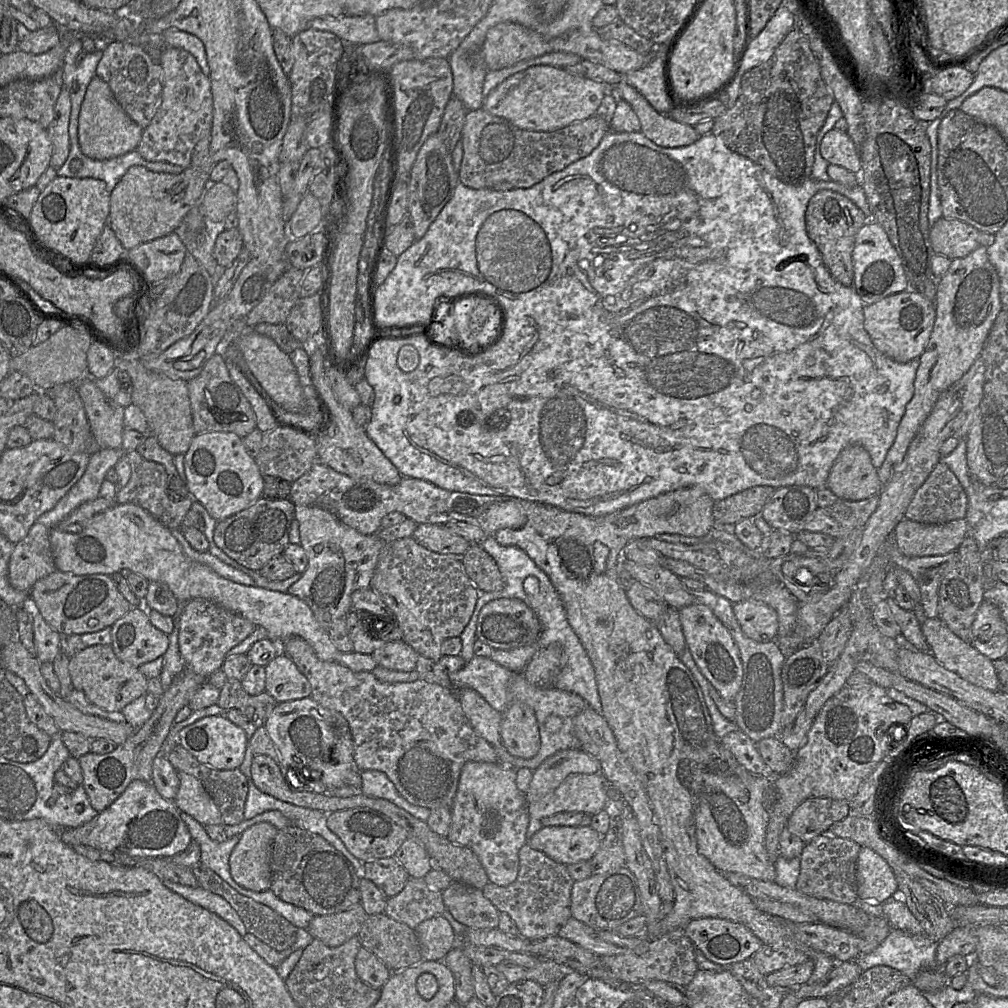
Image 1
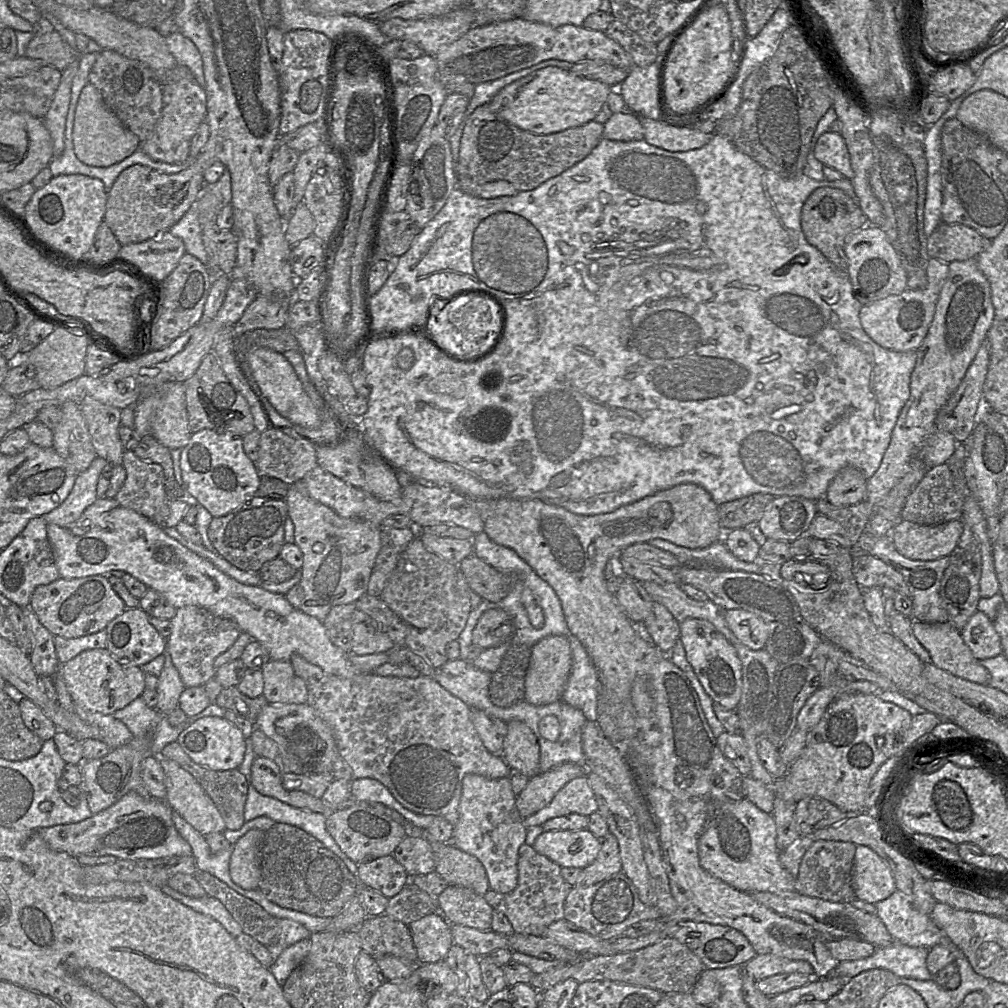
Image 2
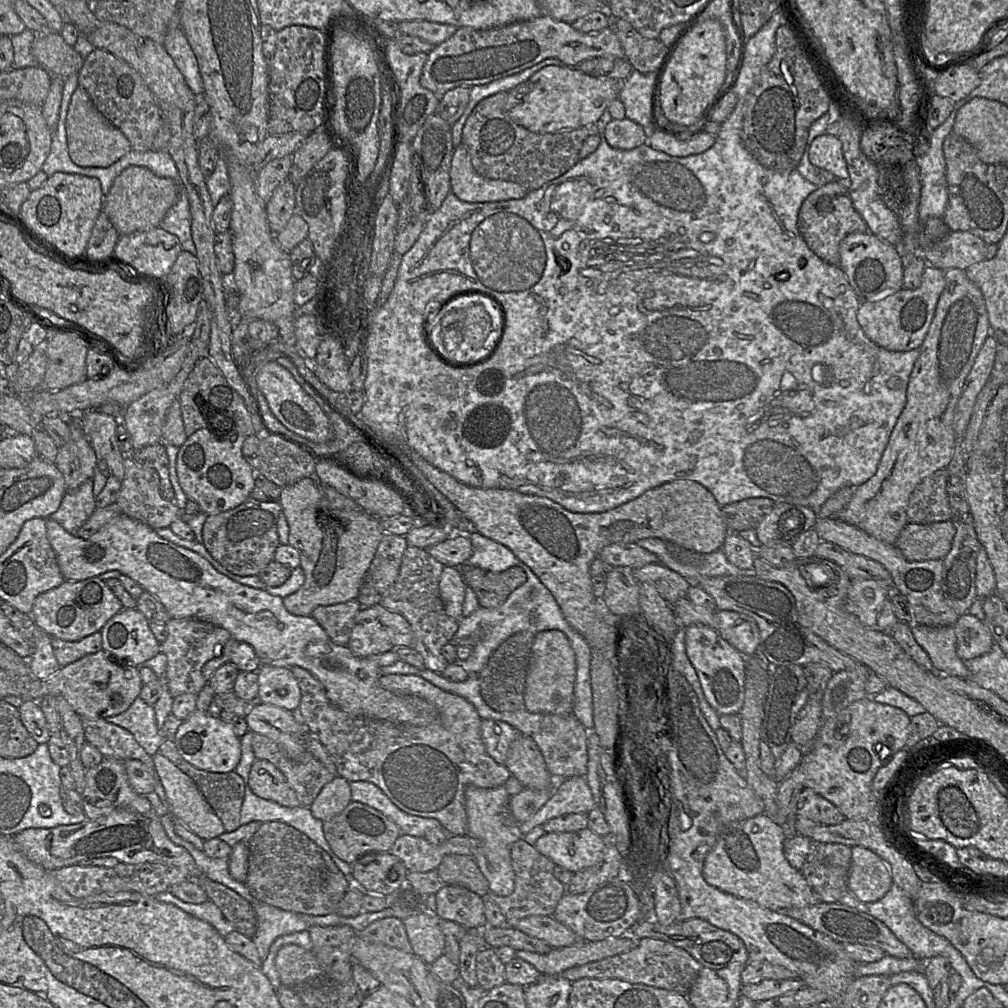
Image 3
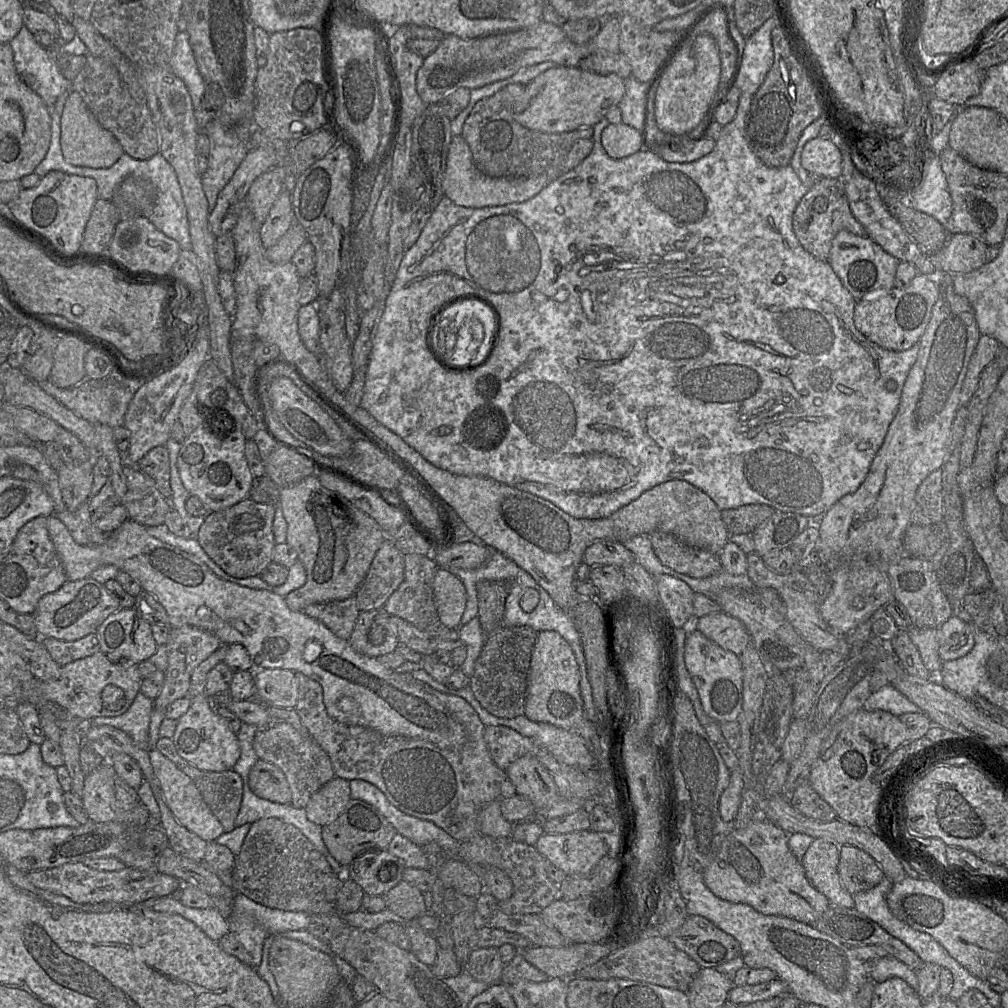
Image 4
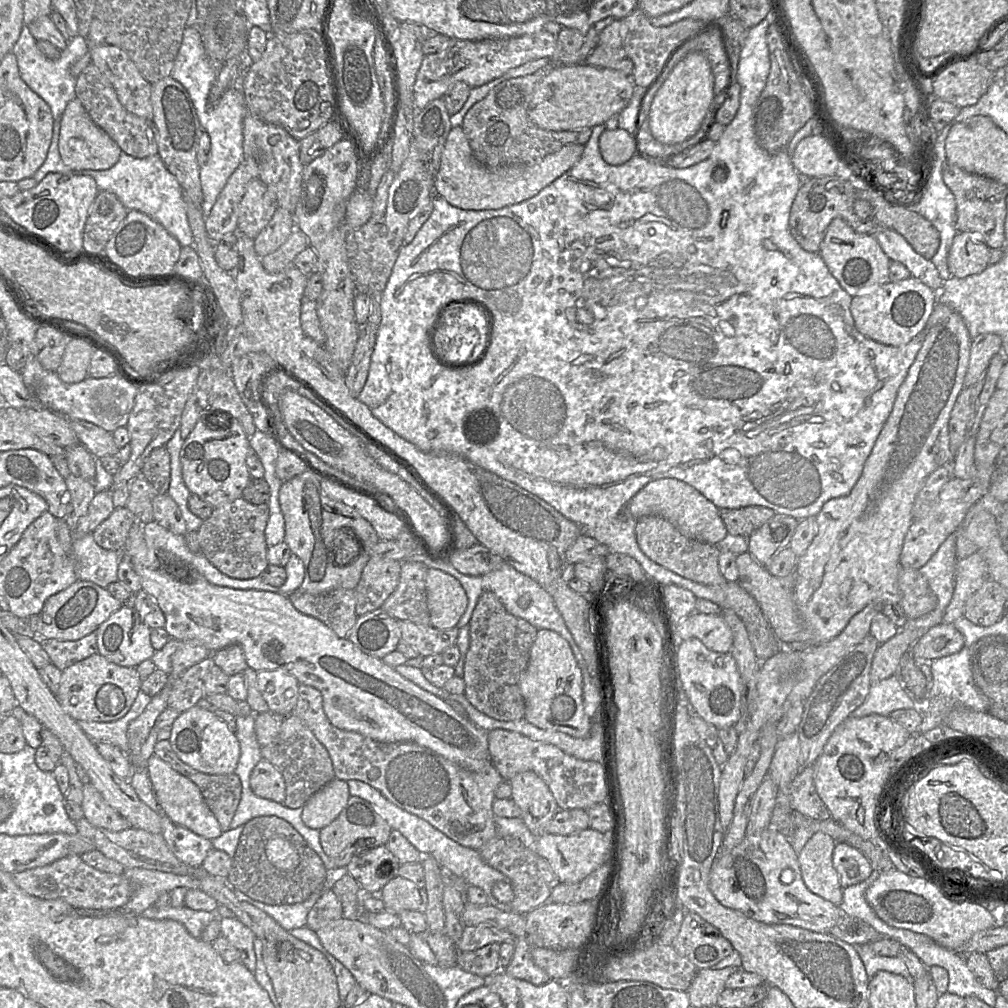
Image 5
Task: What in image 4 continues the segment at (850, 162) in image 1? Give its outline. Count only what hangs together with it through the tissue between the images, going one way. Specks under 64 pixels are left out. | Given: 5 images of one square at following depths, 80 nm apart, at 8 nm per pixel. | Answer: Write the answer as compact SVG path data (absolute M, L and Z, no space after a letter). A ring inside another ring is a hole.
M816 137L805 144L801 153L801 165L809 174L840 178L842 155L830 139Z

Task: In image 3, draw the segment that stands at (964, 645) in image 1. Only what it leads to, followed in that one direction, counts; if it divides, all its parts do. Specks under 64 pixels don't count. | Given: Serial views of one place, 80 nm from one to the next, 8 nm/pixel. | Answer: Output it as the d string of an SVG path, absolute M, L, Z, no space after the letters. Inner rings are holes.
M912 624L911 628L916 642L927 652L935 672L968 679L970 672L956 652L957 640L953 626Z

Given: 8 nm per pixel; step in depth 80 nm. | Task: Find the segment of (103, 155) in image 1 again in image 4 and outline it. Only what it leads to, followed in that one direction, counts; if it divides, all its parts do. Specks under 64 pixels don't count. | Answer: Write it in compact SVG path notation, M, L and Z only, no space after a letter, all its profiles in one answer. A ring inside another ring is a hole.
M74 90L69 93L62 112L60 142L65 161L74 166L109 168L124 153L116 137L99 124L80 94Z

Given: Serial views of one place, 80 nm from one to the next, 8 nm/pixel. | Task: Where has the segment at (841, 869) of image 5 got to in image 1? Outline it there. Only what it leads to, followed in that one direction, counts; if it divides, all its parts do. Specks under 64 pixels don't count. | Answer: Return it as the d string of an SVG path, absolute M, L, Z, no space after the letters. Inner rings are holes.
M861 847L857 859L857 894L861 900L883 904L898 895L888 863L870 848Z

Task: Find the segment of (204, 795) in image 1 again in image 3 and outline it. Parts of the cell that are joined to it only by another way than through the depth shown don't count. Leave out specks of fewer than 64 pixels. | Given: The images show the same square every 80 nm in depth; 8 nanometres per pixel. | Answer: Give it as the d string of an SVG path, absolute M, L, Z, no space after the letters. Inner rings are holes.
M157 752L152 756L157 780L159 779L167 798L167 807L175 817L183 822L184 826L203 840L216 838L225 832L224 825L215 814L193 779L181 771L168 758Z

